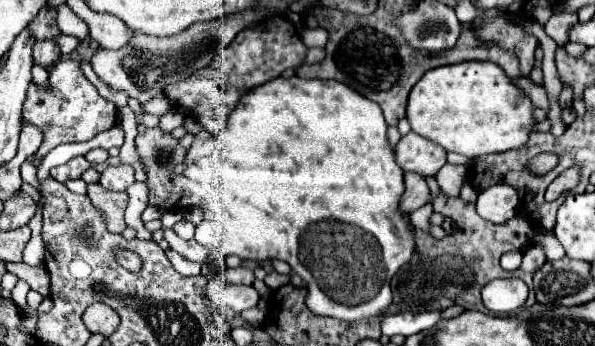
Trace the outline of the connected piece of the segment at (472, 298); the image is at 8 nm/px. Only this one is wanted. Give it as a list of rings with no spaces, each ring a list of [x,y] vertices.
[[[442,191],[432,201],[432,207],[434,207],[434,211],[440,211],[446,217],[450,217],[456,223],[458,231],[454,235],[438,241],[438,239],[432,239],[422,229],[414,229],[416,253],[412,255],[412,259],[404,267],[400,267],[400,271],[392,279],[394,301],[388,307],[388,313],[398,313],[400,309],[402,311],[446,309],[446,307],[456,305],[456,303],[466,307],[466,309],[490,313],[484,307],[482,297],[480,297],[480,291],[486,283],[490,283],[492,279],[498,279],[498,277],[522,277],[530,285],[532,275],[526,275],[522,271],[510,273],[510,271],[504,271],[500,267],[502,253],[524,249],[530,241],[528,235],[536,233],[536,225],[528,217],[516,215],[502,225],[494,225],[476,213],[474,203],[466,203],[460,197],[442,195]]]

